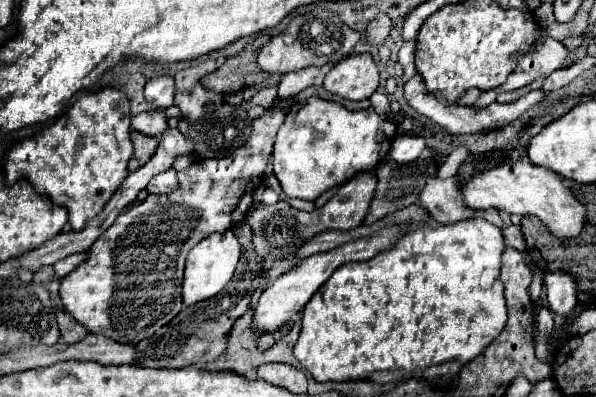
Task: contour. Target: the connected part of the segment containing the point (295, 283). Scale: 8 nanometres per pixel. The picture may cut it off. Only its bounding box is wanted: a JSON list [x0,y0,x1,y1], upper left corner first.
[251,228,403,332]

